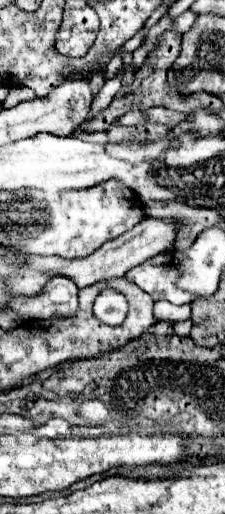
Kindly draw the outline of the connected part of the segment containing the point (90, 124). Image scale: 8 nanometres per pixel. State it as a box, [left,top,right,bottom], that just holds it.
[77,30,197,134]

